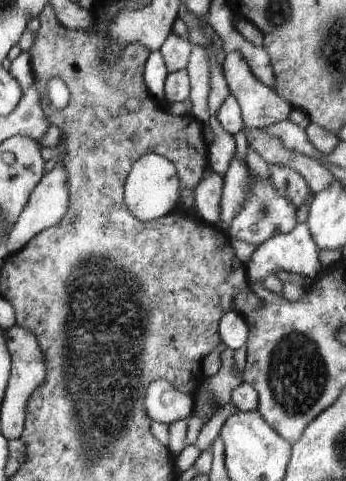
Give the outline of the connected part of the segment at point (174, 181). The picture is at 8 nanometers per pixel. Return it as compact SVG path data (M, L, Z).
M158 152L140 158L128 174L124 197L127 210L141 222L152 221L175 211L179 204L179 179L169 155Z

